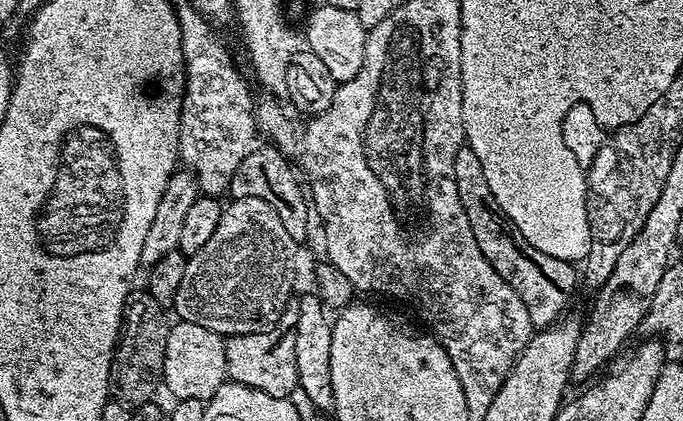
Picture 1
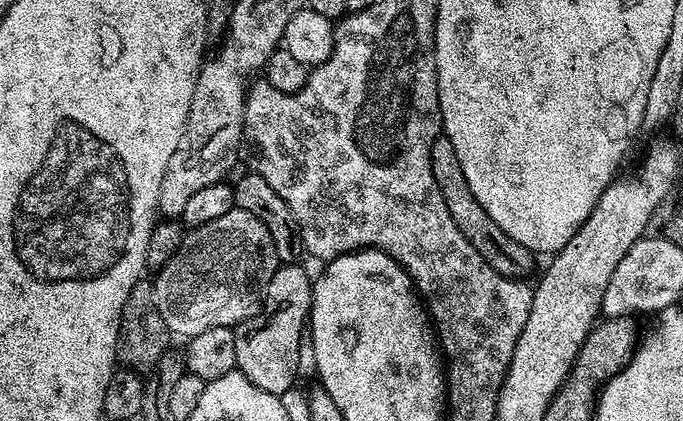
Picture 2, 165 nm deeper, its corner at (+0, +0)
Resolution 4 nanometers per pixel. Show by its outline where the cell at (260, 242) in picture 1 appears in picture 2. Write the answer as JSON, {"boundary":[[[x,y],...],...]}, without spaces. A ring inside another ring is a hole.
{"boundary":[[[232,208],[222,214],[222,218],[206,222],[206,226],[185,231],[176,253],[155,273],[156,280],[151,281],[151,286],[158,314],[162,314],[169,333],[176,335],[177,332],[183,338],[202,334],[202,330],[210,330],[210,326],[235,329],[236,325],[261,311],[264,291],[268,283],[273,283],[280,265],[279,258],[274,254],[274,238],[270,238],[270,230],[266,230],[266,226],[258,222],[254,214],[241,208]]]}

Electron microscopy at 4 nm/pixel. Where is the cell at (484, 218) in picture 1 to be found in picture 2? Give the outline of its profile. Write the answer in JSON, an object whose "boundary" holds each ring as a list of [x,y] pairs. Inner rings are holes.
{"boundary":[[[443,134],[436,137],[430,150],[430,162],[434,178],[438,182],[438,190],[442,190],[442,198],[450,210],[450,218],[454,218],[458,230],[466,234],[474,250],[478,250],[478,254],[482,254],[482,258],[486,258],[486,262],[490,262],[490,266],[494,266],[494,270],[498,270],[503,276],[528,278],[532,271],[535,273],[537,257],[534,253],[522,246],[522,242],[514,242],[514,238],[510,238],[510,234],[506,234],[506,230],[502,230],[498,222],[494,222],[494,218],[490,218],[486,210],[482,210],[478,198],[474,198],[474,190],[470,190],[470,182],[466,182],[466,174],[462,174],[462,165],[458,162],[458,153],[454,151],[450,138]]]}

